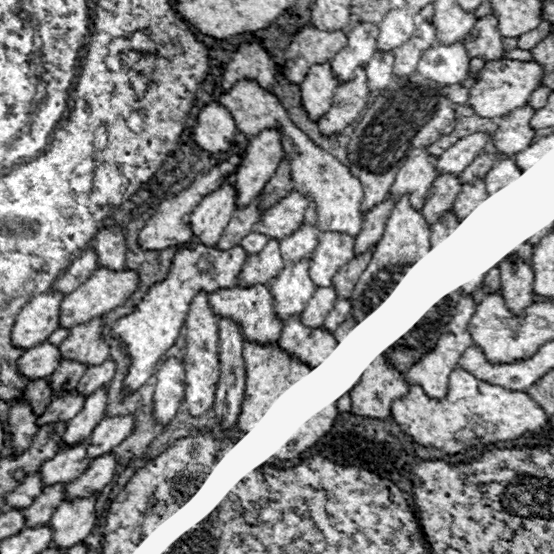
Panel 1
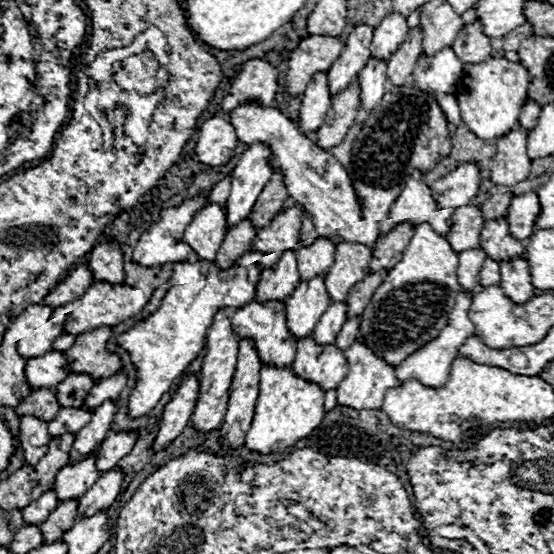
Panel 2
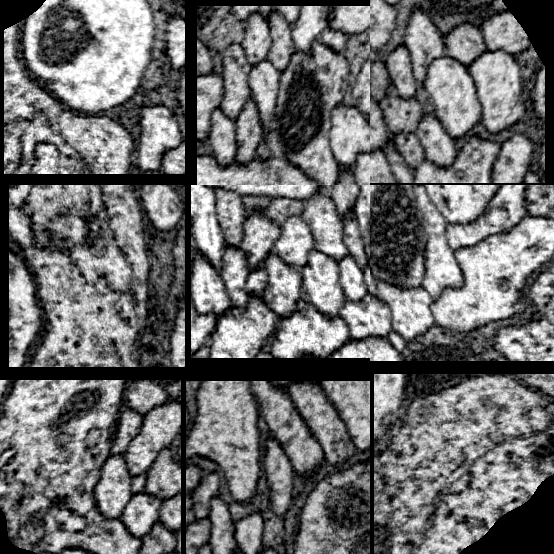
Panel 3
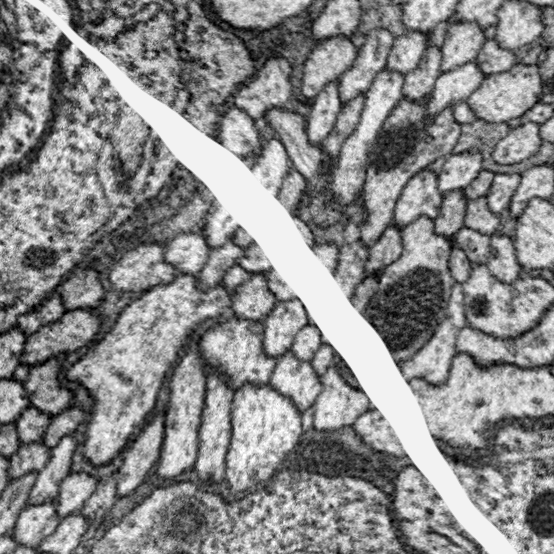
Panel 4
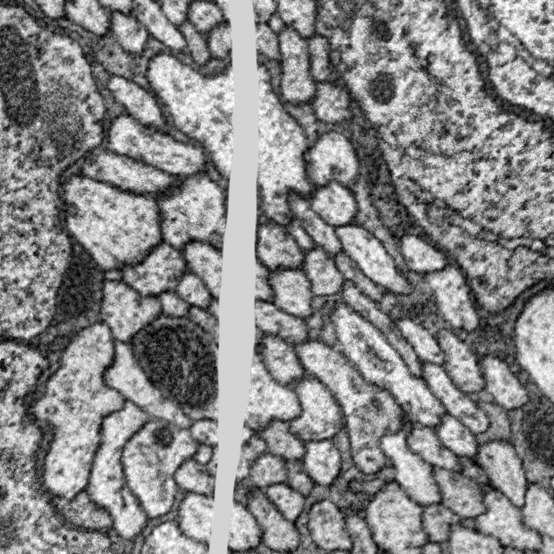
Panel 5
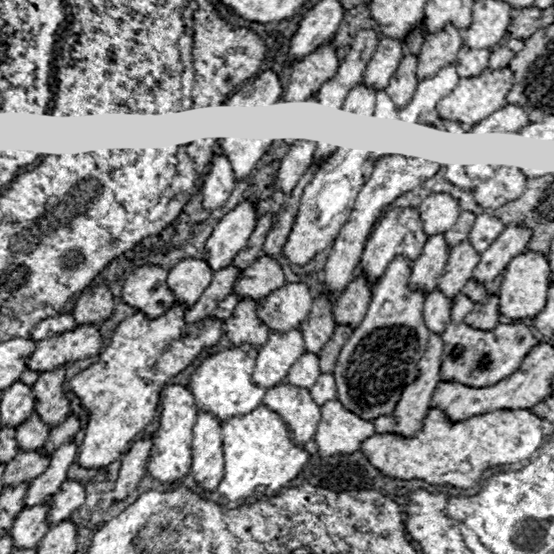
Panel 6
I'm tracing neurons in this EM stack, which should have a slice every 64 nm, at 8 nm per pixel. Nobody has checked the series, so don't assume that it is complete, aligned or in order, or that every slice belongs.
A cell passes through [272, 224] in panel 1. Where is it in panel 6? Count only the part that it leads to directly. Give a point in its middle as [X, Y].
[263, 276]

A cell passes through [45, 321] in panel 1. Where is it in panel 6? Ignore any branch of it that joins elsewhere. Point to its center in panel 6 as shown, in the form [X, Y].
[8, 361]

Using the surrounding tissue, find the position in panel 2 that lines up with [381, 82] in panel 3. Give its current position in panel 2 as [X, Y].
[492, 214]

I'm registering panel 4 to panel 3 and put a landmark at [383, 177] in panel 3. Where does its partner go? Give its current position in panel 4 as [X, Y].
[443, 255]

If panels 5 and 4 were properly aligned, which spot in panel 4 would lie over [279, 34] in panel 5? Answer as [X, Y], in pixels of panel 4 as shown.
[24, 371]

